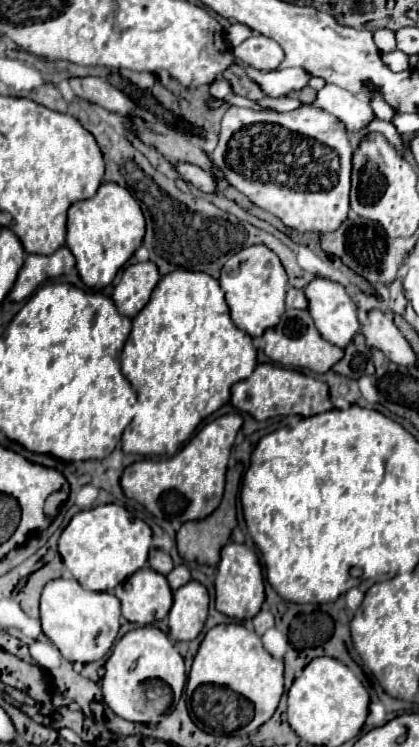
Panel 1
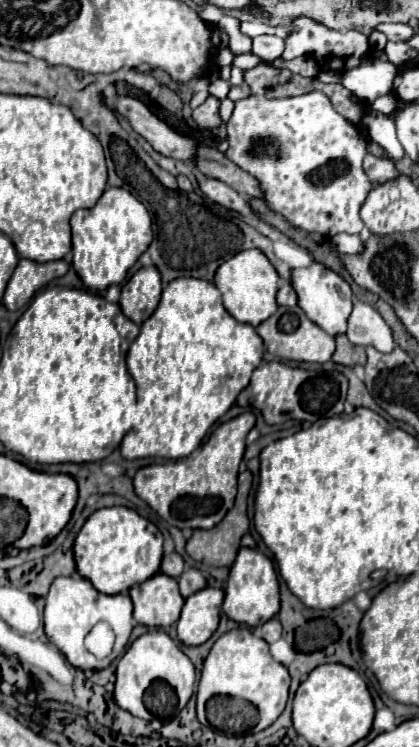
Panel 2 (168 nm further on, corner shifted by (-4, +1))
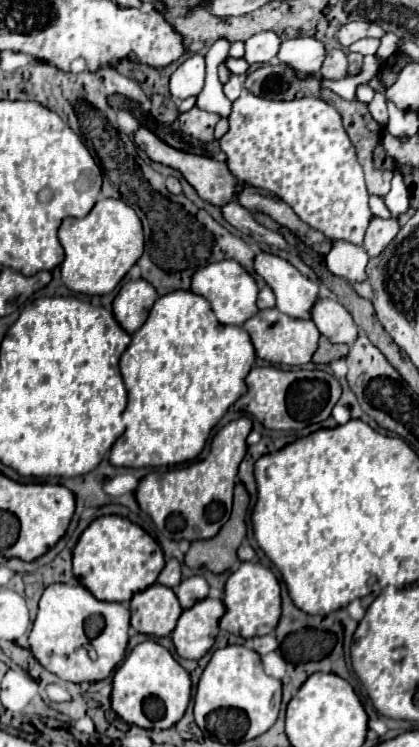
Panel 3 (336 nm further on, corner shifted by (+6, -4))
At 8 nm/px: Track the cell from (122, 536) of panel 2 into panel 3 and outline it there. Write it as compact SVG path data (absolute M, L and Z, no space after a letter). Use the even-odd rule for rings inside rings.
M106 515L90 523L74 547L74 575L100 601L128 603L134 593L154 585L164 565L160 545L136 523Z

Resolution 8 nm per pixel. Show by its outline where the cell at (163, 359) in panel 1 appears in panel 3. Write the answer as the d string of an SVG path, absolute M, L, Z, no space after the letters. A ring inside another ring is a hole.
M192 291L160 297L146 323L120 357L126 385L125 431L112 445L114 467L164 467L196 459L228 407L246 393L246 373L256 359L244 327L218 323L210 303Z

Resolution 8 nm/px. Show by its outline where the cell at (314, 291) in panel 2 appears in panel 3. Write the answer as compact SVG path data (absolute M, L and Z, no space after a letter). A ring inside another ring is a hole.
M266 251L254 257L254 271L274 291L276 307L282 313L294 319L310 319L312 305L320 297L320 287L316 281L304 277L286 259Z

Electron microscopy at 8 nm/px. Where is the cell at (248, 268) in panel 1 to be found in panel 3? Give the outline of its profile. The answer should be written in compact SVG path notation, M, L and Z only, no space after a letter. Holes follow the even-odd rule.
M230 259L210 263L202 269L198 269L192 275L190 291L204 297L210 303L212 311L216 313L218 321L224 323L224 325L242 325L246 319L250 319L258 313L258 307L256 307L256 295L258 295L256 281L236 261L230 261Z

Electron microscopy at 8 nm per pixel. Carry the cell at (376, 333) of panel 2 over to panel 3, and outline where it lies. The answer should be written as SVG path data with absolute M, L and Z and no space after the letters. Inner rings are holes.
M318 299L310 313L310 319L316 323L318 331L328 337L332 343L354 343L358 337L358 327L352 321L350 313L334 299Z

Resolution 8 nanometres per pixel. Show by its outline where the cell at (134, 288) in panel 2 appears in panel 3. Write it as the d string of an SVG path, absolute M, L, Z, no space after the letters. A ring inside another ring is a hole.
M144 279L130 281L120 289L120 293L114 299L112 305L114 317L132 335L144 325L156 299L158 299L156 289L148 281Z

